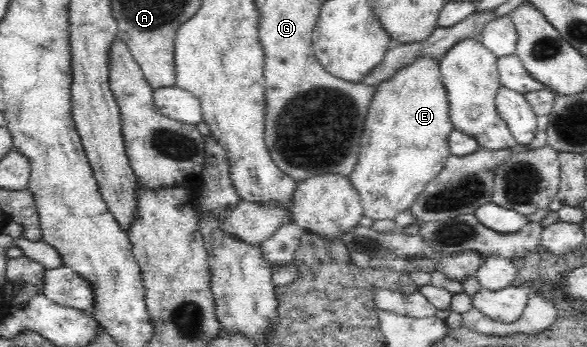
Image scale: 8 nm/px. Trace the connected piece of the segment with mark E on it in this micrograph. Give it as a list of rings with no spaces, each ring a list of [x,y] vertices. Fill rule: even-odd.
[[[421,57],[379,84],[361,139],[357,166],[349,177],[361,197],[365,217],[373,221],[395,219],[416,203],[451,156],[447,138],[455,130],[449,118],[439,61]]]

